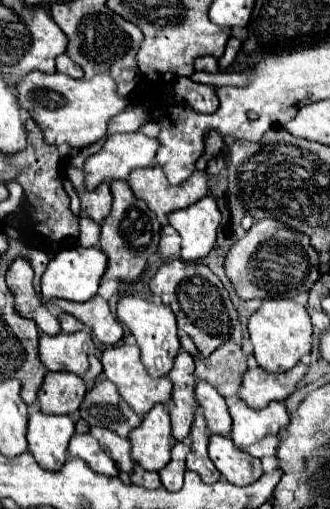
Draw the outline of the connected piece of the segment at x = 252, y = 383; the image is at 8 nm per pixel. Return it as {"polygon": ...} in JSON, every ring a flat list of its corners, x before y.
{"polygon":[[297,363,291,371,285,373,267,373,261,367,247,369,239,397,253,409,263,409,271,401,285,401,303,385,307,371,309,365,305,363]]}

